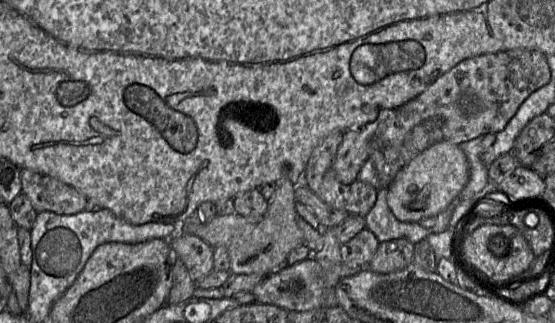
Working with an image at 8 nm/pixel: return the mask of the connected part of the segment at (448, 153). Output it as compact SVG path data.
M443 140L421 152L407 163L387 188L387 204L403 222L416 222L435 216L460 195L469 178L469 161L459 145Z

